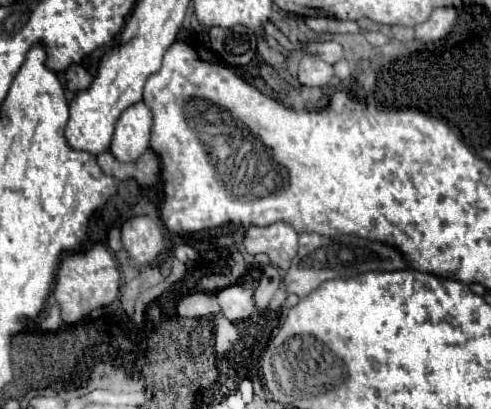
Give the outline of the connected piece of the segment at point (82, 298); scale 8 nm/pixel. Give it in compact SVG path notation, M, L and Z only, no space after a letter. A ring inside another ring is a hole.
M97 243L89 251L71 253L63 257L57 271L53 295L61 307L61 317L65 323L77 323L83 317L87 317L93 309L111 305L119 295L119 273L111 253L101 243Z

